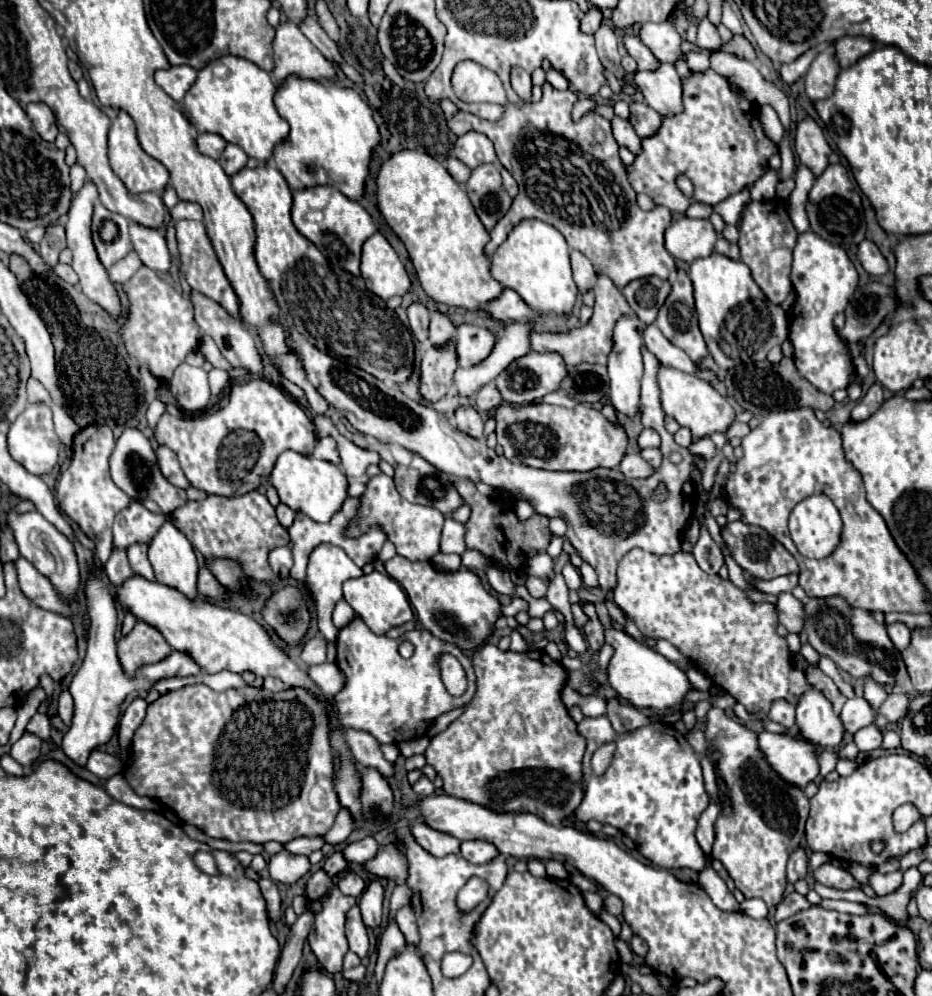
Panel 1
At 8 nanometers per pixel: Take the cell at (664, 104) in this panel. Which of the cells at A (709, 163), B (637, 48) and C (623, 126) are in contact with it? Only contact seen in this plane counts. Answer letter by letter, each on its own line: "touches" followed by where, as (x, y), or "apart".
A: touches (681, 101)
B: touches (649, 68)
C: apart

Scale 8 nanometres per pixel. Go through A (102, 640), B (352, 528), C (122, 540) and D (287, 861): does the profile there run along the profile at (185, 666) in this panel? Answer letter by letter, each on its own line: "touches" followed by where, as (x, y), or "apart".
A: touches (167, 677)
B: apart
C: apart
D: apart

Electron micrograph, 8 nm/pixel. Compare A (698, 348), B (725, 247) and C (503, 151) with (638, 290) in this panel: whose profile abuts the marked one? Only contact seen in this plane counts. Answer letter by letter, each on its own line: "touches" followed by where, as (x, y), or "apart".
A: touches (664, 300)
B: apart
C: touches (645, 277)

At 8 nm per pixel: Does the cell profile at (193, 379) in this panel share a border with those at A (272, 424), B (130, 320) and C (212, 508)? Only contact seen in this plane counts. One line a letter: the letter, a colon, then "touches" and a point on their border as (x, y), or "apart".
A: touches (196, 414)
B: touches (174, 371)
C: apart

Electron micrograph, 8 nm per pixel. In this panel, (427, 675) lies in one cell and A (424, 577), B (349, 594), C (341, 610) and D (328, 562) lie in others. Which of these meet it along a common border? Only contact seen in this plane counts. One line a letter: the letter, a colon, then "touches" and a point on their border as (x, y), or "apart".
A: touches (444, 640)
B: touches (370, 628)
C: touches (347, 623)
D: touches (335, 645)

